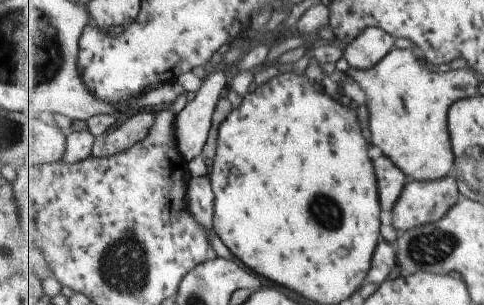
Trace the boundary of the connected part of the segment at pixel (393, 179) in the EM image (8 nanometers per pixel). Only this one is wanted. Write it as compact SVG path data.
M386 156L378 158L374 162L374 166L376 166L376 172L378 172L378 188L382 192L382 208L384 211L392 212L407 185L408 178Z

